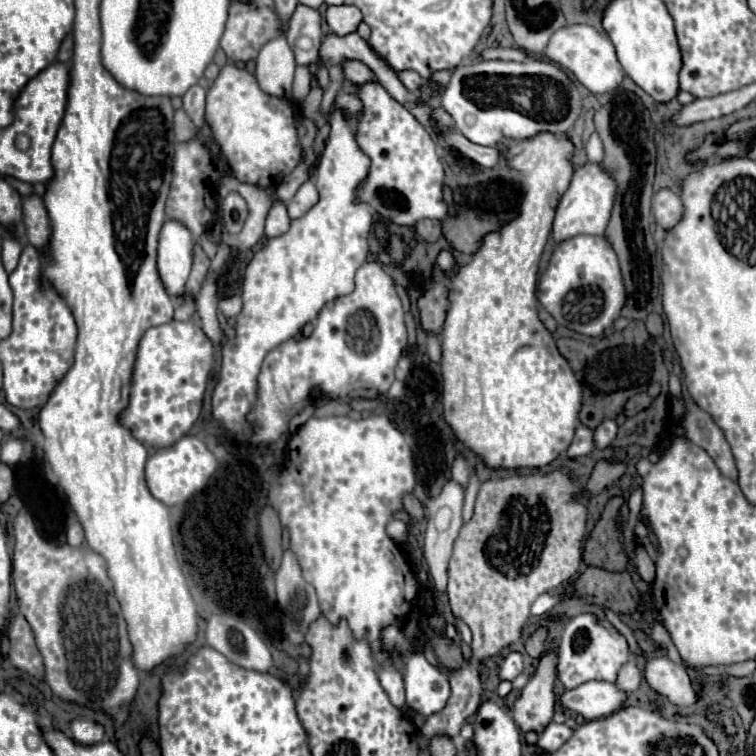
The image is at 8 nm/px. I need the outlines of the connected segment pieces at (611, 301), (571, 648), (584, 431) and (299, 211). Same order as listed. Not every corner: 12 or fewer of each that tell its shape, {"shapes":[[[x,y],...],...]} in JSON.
{"shapes":[[[601,235],[555,245],[537,299],[559,325],[597,337],[625,303]],[[591,613],[563,627],[565,689],[615,681],[627,639]],[[579,425],[567,449],[569,457],[583,457],[595,449],[593,429]],[[305,181],[287,211],[291,219],[305,215],[319,199],[313,181]]]}

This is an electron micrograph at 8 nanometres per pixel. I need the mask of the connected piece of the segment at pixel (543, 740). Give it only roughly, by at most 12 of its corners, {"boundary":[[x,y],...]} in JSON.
{"boundary":[[553,721],[541,733],[537,745],[553,753],[571,739],[567,725]]}

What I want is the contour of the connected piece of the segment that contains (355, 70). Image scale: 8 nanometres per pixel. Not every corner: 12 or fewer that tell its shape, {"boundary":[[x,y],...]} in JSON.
{"boundary":[[345,61],[345,77],[357,85],[377,81],[361,61]]}

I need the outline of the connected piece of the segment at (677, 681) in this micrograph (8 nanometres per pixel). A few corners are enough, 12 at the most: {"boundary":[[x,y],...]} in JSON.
{"boundary":[[649,659],[645,679],[675,705],[697,701],[687,669]]}

